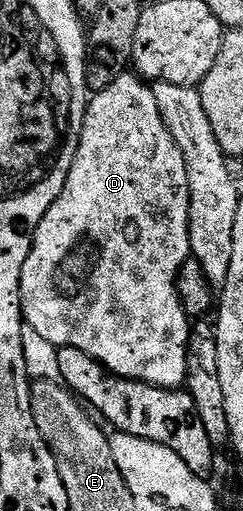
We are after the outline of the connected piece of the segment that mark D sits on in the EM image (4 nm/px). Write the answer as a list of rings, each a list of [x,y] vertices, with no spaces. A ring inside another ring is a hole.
[[[127,74],[116,78],[112,86],[93,93],[86,106],[86,117],[80,134],[80,142],[76,150],[76,158],[70,167],[68,178],[64,182],[64,190],[56,202],[44,214],[40,226],[34,235],[32,250],[24,262],[24,270],[20,274],[20,298],[22,299],[22,319],[25,327],[36,330],[43,338],[48,338],[55,348],[75,348],[84,350],[96,362],[100,362],[112,374],[123,376],[125,380],[139,380],[157,388],[181,389],[186,383],[188,374],[188,354],[190,353],[190,330],[192,318],[184,310],[182,299],[178,293],[178,275],[190,254],[190,183],[188,182],[188,166],[184,162],[184,154],[180,154],[180,146],[172,138],[164,118],[160,114],[160,106],[156,104],[154,89],[137,74]]]

